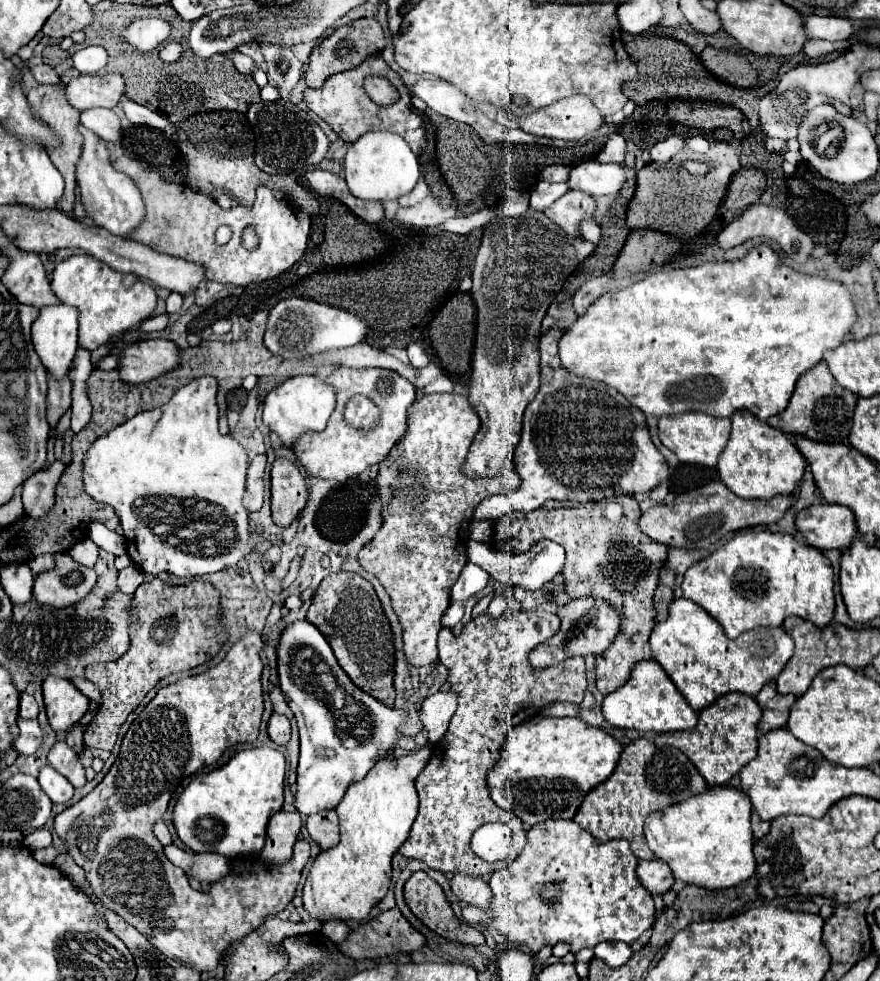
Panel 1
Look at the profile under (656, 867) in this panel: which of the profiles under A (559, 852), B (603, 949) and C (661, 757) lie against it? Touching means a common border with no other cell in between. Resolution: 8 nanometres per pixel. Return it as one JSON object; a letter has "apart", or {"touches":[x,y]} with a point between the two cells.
{"A":{"touches":[639,881]},"B":"apart","C":{"touches":[646,859]}}

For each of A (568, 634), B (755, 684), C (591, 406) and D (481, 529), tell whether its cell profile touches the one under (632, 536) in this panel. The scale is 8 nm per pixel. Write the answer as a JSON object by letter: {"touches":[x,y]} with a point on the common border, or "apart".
{"A":{"touches":[606,601]},"B":{"touches":[648,640]},"C":{"touches":[604,499]},"D":{"touches":[494,531]}}

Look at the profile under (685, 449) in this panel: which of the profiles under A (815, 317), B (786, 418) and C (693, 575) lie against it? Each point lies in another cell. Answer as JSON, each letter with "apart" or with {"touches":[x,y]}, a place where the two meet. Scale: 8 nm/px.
{"A":{"touches":[695,410]},"B":"apart","C":"apart"}

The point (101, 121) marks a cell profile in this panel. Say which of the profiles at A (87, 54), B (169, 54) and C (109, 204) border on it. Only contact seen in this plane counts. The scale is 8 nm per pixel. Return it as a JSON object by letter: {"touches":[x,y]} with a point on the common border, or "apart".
{"A":"apart","B":"apart","C":{"touches":[93,132]}}

